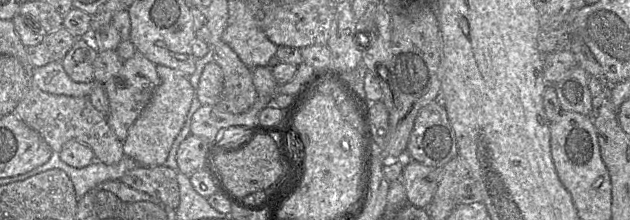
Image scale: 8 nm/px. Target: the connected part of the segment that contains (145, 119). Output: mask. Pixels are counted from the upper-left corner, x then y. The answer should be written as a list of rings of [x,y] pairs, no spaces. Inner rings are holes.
[[[156,65],[156,71],[159,85],[139,117],[130,126],[123,142],[124,155],[134,159],[138,165],[147,167],[164,165],[195,97],[195,90],[190,84],[189,77],[163,65]]]

